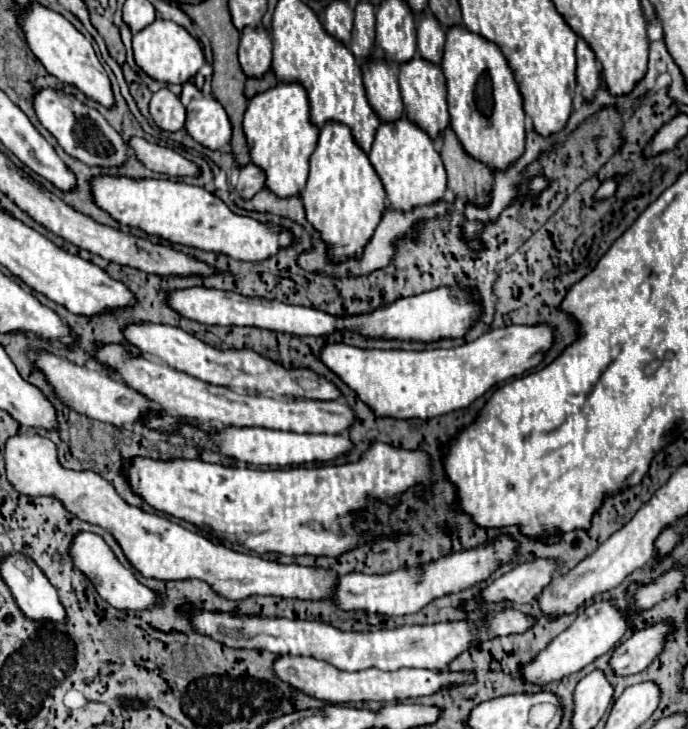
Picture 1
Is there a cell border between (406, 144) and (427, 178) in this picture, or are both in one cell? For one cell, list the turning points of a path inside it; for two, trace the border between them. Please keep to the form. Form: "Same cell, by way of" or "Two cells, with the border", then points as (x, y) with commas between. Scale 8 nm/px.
Same cell, by way of (415, 152)

